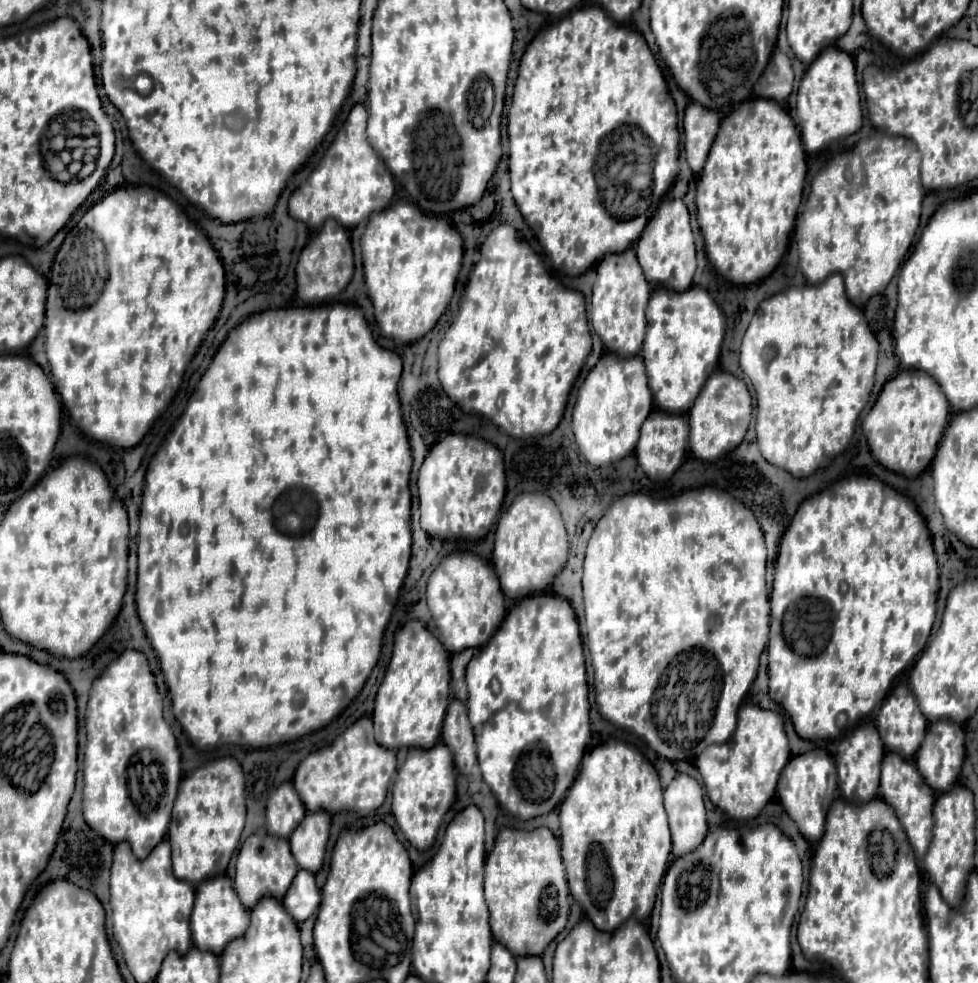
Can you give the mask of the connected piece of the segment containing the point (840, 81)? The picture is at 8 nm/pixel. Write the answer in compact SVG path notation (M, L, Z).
M828 46L822 50L822 54L818 54L800 82L796 112L802 142L808 152L824 150L830 144L854 134L862 126L860 88L854 72L854 60L848 52L840 50L838 46Z

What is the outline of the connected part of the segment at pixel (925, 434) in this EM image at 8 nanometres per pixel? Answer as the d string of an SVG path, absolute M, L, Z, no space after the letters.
M904 368L882 386L880 396L862 422L862 430L868 438L874 458L882 466L916 478L930 466L930 458L934 458L934 450L942 438L948 416L950 404L938 382L934 382L934 378L928 374L922 374L922 370Z

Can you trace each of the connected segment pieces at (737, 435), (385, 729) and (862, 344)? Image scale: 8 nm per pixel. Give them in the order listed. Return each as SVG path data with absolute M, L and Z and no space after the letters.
M716 370L714 374L710 374L710 378L706 380L702 388L702 394L698 394L694 406L690 408L690 450L692 454L704 462L714 462L720 456L734 450L746 436L746 430L752 420L752 410L754 410L752 396L748 392L748 386L740 378L724 370Z
M420 620L406 622L394 634L392 658L376 694L374 738L378 744L398 750L400 746L434 746L440 740L442 720L450 704L450 654Z
M832 274L830 278L826 278L826 282L818 284L818 286L790 286L766 300L760 302L746 334L742 340L742 352L740 352L740 368L742 372L752 380L754 390L756 390L756 400L758 400L758 412L756 412L756 434L758 434L758 448L762 452L762 456L774 464L784 468L786 472L804 478L814 474L814 470L824 462L824 458L840 454L852 434L854 434L854 426L858 420L858 414L862 412L862 408L866 406L872 386L874 386L874 370L876 370L876 360L878 360L878 340L874 338L874 334L870 332L864 314L846 298L846 288L842 282L842 274Z

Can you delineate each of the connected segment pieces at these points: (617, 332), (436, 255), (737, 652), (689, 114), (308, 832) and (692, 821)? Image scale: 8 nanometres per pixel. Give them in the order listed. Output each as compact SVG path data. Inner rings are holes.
M632 248L620 254L606 254L596 266L596 272L598 278L594 282L590 316L592 326L608 350L616 350L624 358L634 356L636 352L642 350L642 340L646 334L644 310L650 296L650 284L646 282Z
M396 202L370 216L362 236L364 278L382 336L416 342L434 328L454 294L462 244L460 232L448 220L424 214L410 202Z
M714 486L688 488L666 500L656 500L648 494L624 496L606 510L594 528L586 550L582 586L588 628L586 640L594 666L594 688L600 714L612 724L640 734L658 756L674 762L682 760L682 750L670 746L658 734L652 720L652 694L654 686L658 686L658 674L666 670L662 676L662 692L656 694L668 698L666 674L672 670L670 666L666 668L666 662L670 662L678 650L686 650L686 646L706 646L706 650L714 650L720 664L720 670L716 670L716 694L708 694L704 704L692 706L694 712L688 712L688 720L684 720L694 722L694 738L700 738L694 742L690 758L684 760L694 760L708 744L726 742L734 732L738 706L756 678L758 660L768 642L770 626L766 546L762 528L750 508ZM712 614L720 618L716 626L710 626Z
M690 102L684 110L684 148L686 160L692 172L700 174L706 162L706 154L710 150L710 142L714 142L714 134L718 132L718 112L710 110L698 102Z
M306 810L302 822L290 836L292 854L300 868L306 868L310 872L318 872L322 868L328 830L330 830L330 814L326 810L318 812Z
M678 774L670 782L670 786L664 790L664 808L668 814L670 832L672 832L672 854L674 854L674 858L678 854L686 854L686 852L694 850L694 846L698 846L698 842L702 842L702 838L706 836L706 830L708 830L704 794L702 794L702 786L696 782L696 778L688 776L688 774Z

